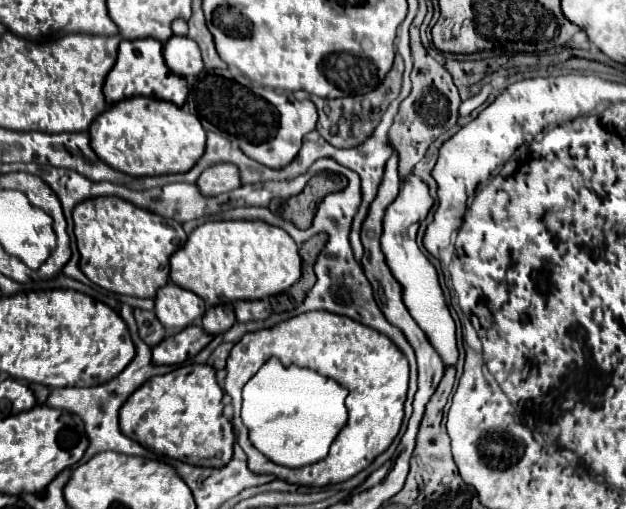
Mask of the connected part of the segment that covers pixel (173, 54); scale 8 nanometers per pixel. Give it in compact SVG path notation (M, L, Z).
M173 35L169 41L165 41L163 57L165 57L167 67L183 77L195 77L203 69L199 47L189 37Z

